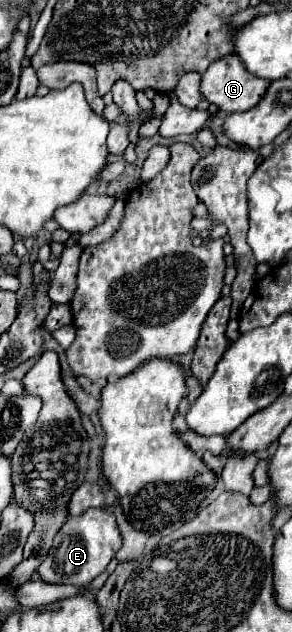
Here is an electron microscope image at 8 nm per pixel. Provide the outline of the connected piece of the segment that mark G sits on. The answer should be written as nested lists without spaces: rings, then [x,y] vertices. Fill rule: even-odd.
[[[231,53],[231,55],[225,55],[225,57],[213,61],[213,65],[203,73],[201,93],[209,103],[215,103],[219,109],[237,113],[237,111],[249,111],[251,107],[255,107],[265,97],[269,85],[271,85],[271,81],[265,81],[265,79],[249,73],[247,67],[243,65],[243,61],[239,59],[239,55]]]

